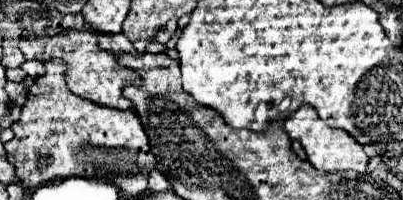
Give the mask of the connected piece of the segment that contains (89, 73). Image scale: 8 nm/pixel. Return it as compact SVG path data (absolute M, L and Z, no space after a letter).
M68 30L68 32L60 32L56 36L30 36L30 38L22 38L18 42L18 48L22 50L26 60L40 60L40 62L48 60L48 58L66 60L68 88L74 94L78 94L80 98L86 98L86 100L102 104L102 106L118 108L118 110L132 110L134 108L132 102L122 96L122 88L126 84L140 84L140 76L134 70L120 66L116 62L114 54L102 50L96 42L94 32Z

